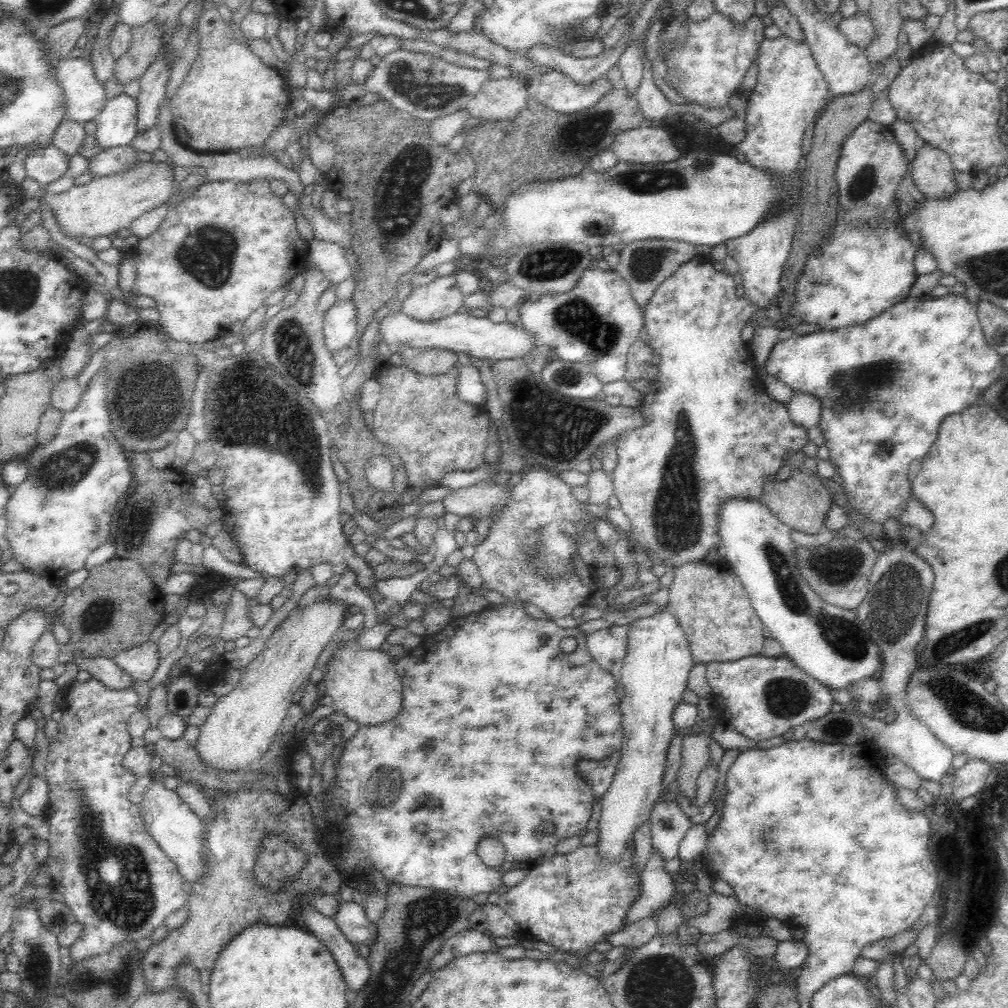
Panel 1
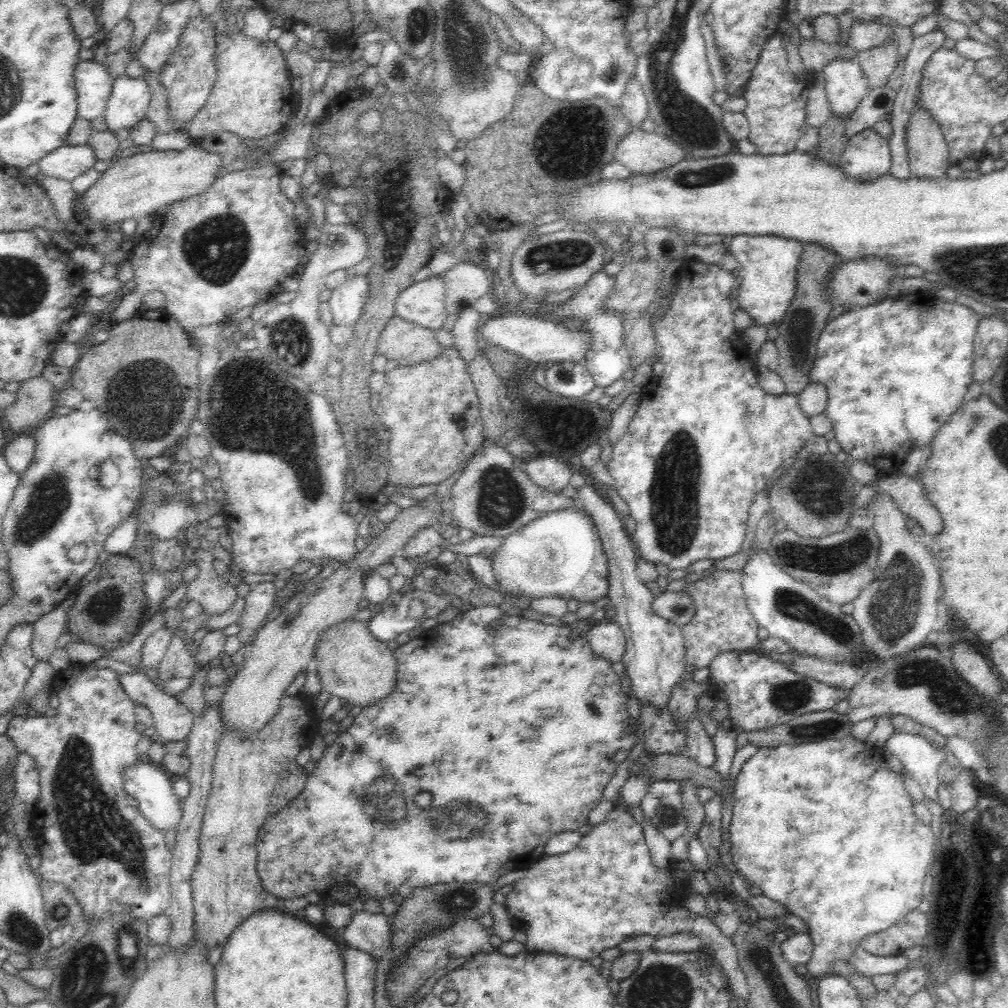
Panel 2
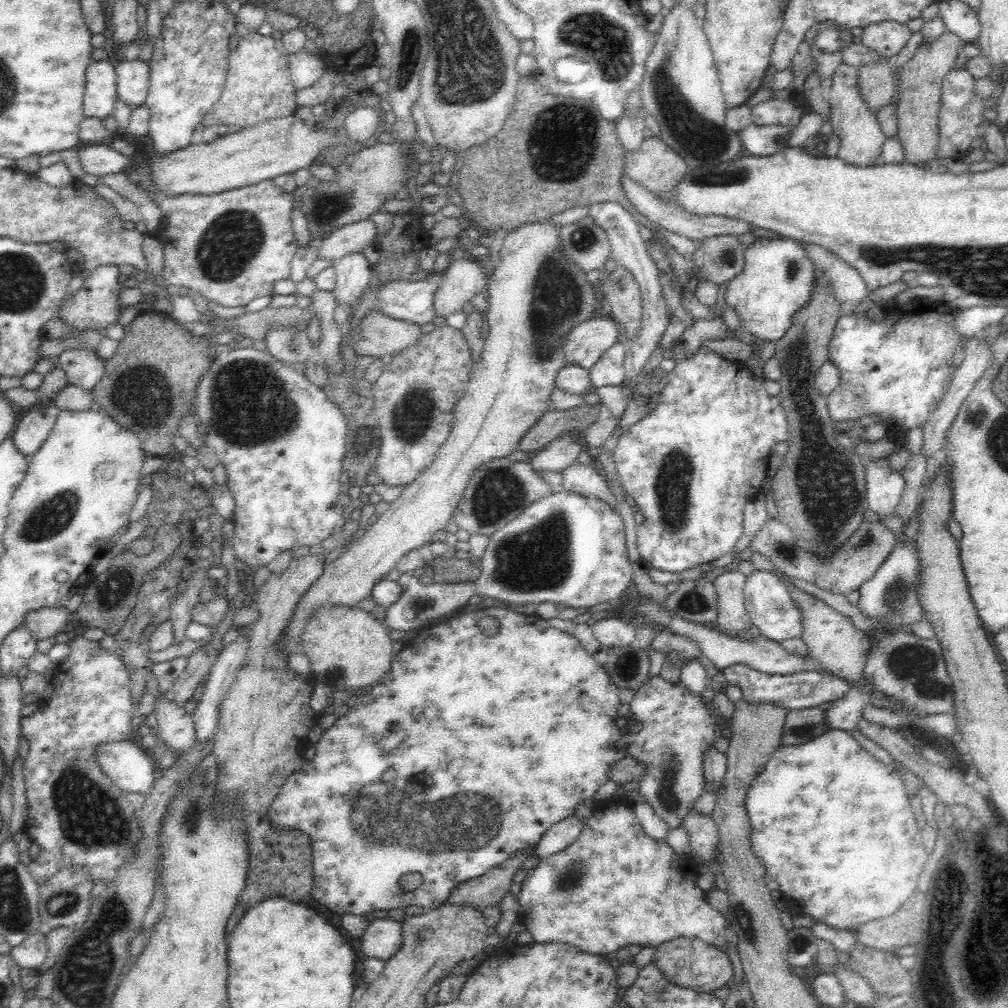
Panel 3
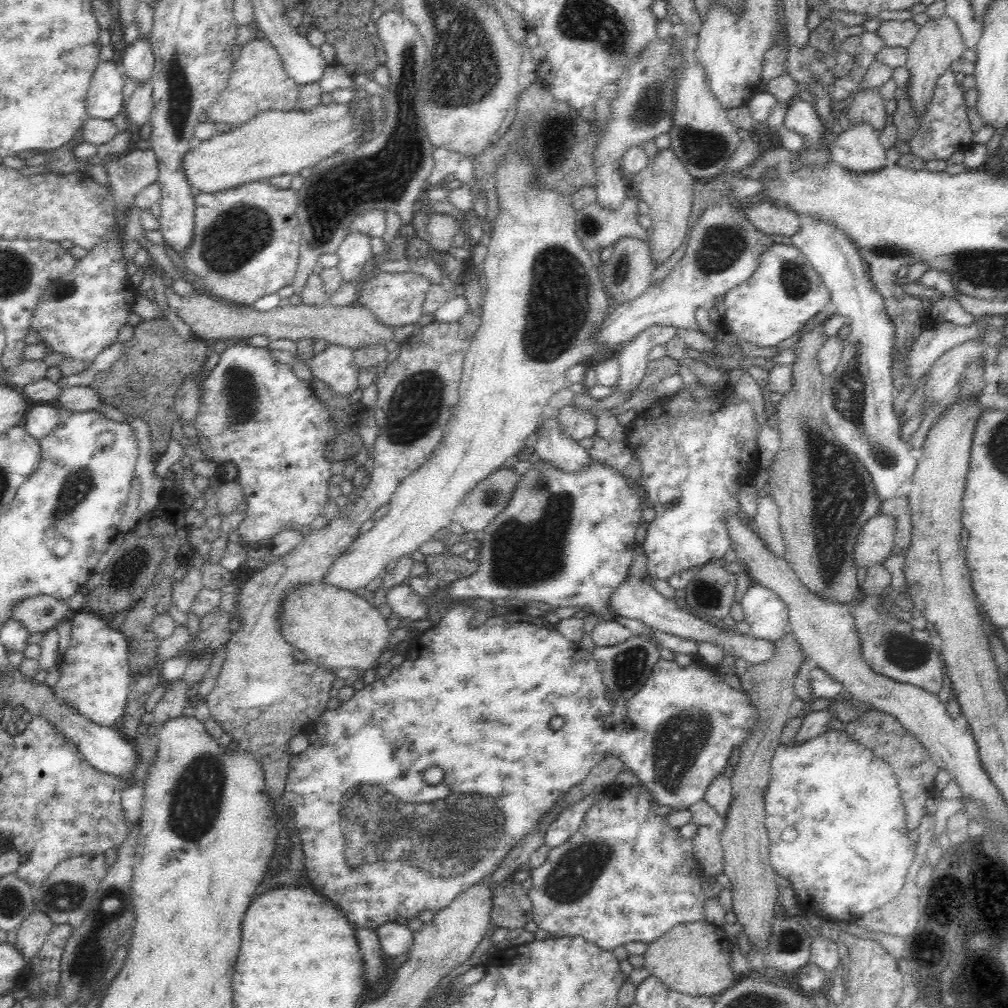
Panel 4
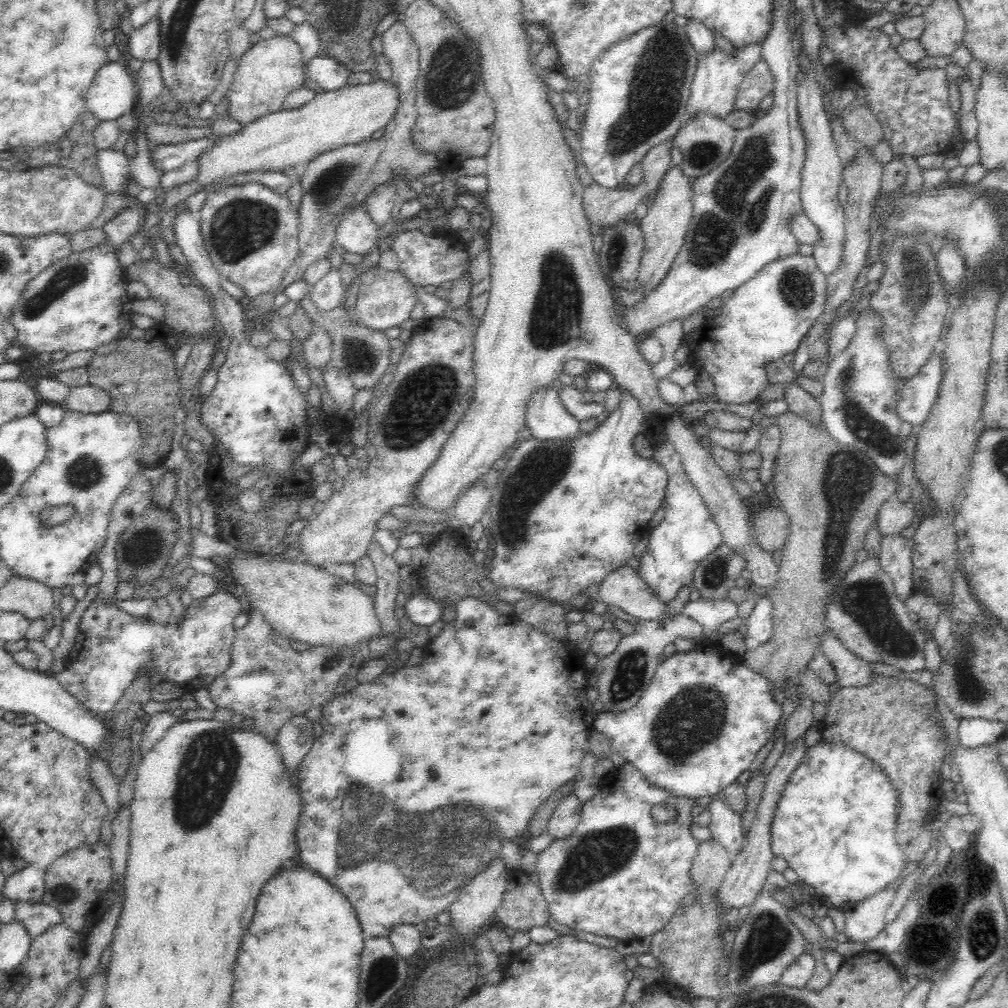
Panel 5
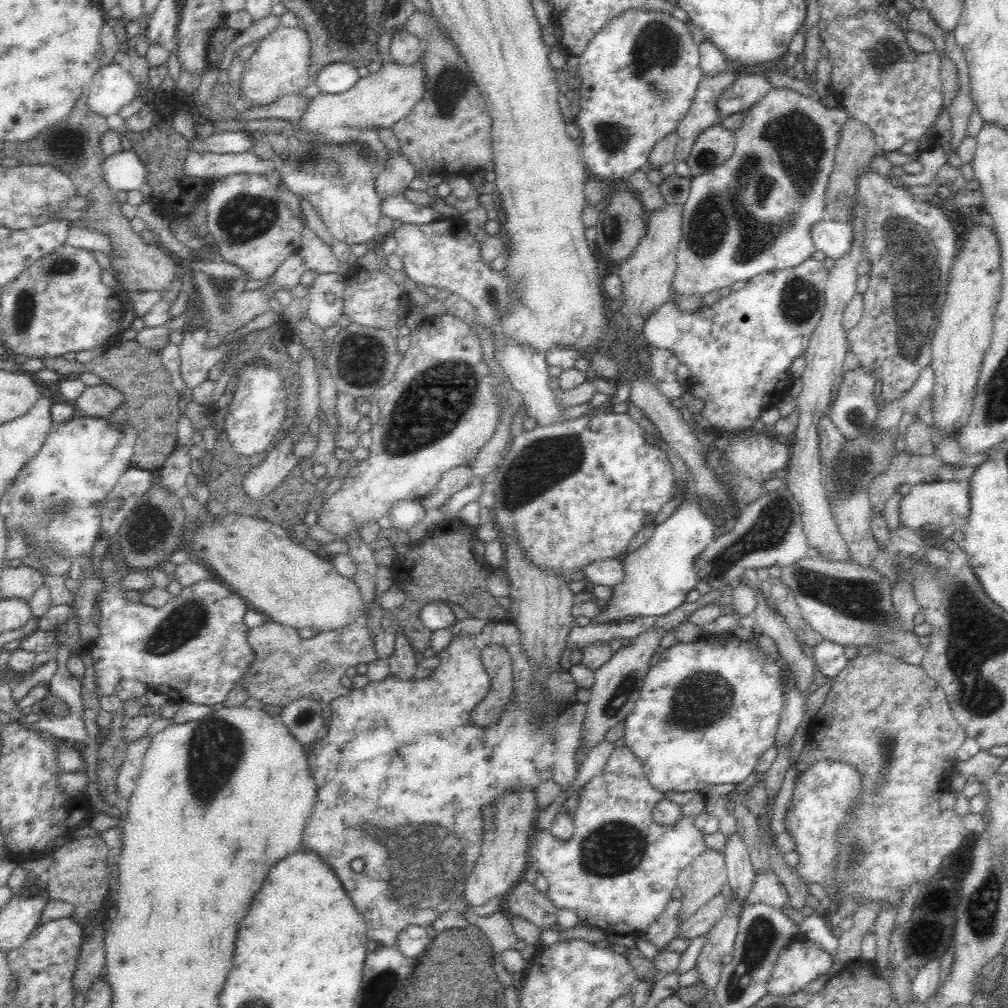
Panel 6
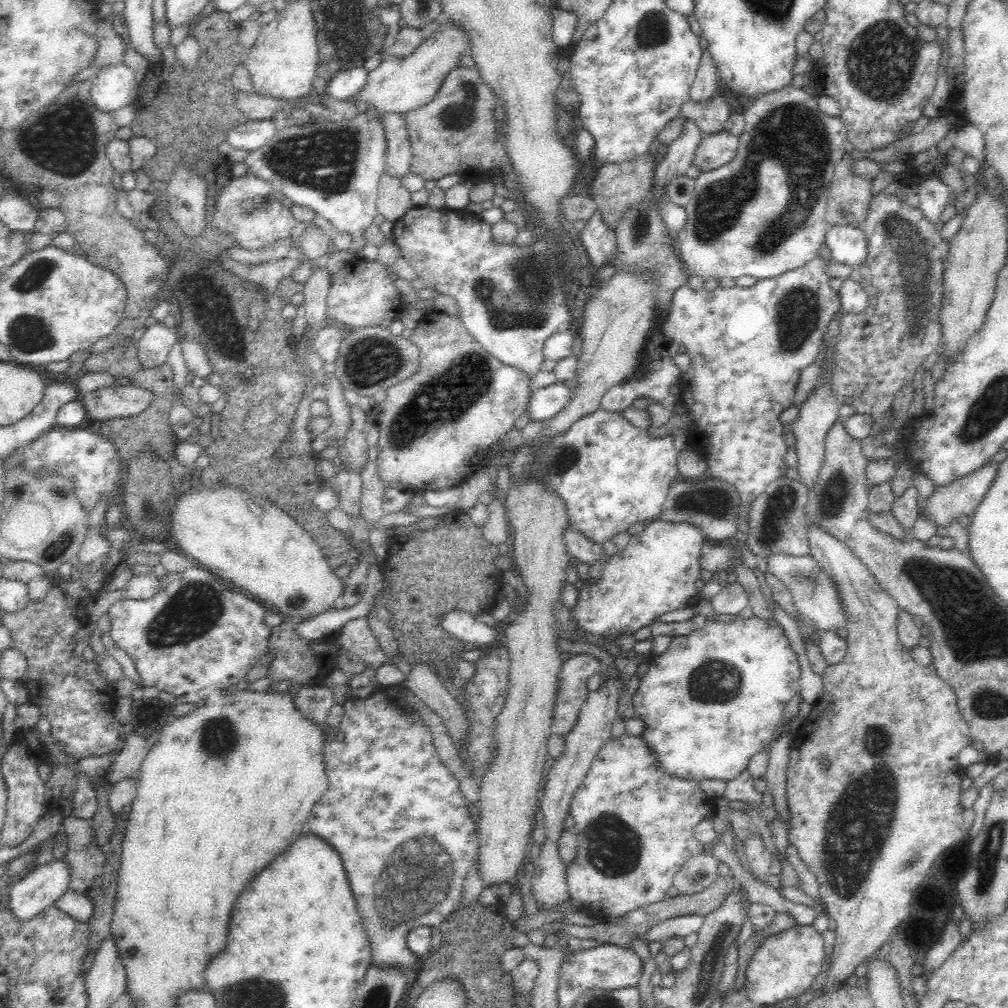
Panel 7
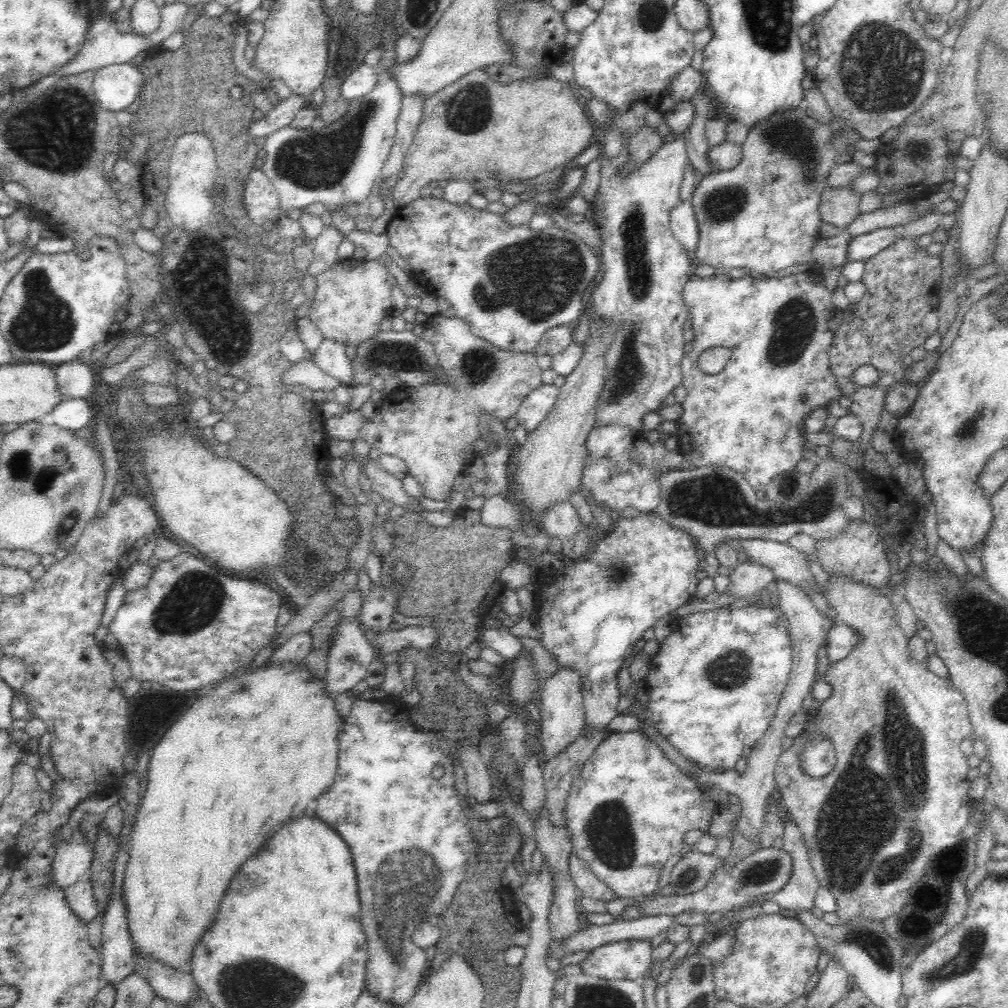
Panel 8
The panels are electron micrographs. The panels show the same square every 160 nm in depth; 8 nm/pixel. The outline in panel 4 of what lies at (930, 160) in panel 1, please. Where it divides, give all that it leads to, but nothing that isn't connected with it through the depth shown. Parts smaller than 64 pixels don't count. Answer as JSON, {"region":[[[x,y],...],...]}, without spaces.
{"region":[[[942,15],[940,20],[929,20],[925,26],[919,28],[915,39],[907,48],[908,58],[904,64],[909,73],[904,93],[911,104],[915,120],[923,117],[930,99],[933,99],[937,80],[950,70],[954,61],[961,58],[964,50],[966,47],[957,25],[946,15]]]}

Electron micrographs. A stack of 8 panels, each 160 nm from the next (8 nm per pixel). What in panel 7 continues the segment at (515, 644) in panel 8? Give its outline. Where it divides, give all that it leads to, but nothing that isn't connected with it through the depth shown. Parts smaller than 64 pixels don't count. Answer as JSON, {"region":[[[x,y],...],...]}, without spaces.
{"region":[[[450,610],[438,618],[438,625],[464,644],[476,644],[477,648],[492,647],[500,640],[494,626],[488,626],[475,619],[475,615],[465,610]]]}

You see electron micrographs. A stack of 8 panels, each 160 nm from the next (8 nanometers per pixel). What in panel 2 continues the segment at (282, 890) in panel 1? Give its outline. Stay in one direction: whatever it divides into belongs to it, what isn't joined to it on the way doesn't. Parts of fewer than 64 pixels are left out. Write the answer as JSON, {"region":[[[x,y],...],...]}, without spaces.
{"region":[[[286,695],[281,700],[280,710],[268,724],[261,728],[249,741],[240,741],[236,731],[223,733],[213,762],[213,777],[209,797],[202,816],[202,828],[198,840],[198,863],[192,872],[191,885],[194,910],[192,922],[193,940],[211,950],[222,946],[227,938],[248,916],[262,910],[280,910],[287,914],[296,913],[308,905],[321,902],[320,892],[312,890],[296,899],[280,899],[269,894],[259,882],[255,870],[257,862],[257,834],[262,825],[279,810],[291,805],[302,792],[310,775],[305,767],[298,766],[299,752],[310,747],[312,739],[319,734],[318,718],[312,714],[308,702],[302,702],[297,695]]]}

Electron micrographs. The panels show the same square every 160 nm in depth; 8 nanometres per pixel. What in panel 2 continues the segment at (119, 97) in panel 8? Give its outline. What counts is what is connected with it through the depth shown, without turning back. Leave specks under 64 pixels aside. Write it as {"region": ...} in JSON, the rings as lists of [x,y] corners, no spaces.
{"region":[[[79,61],[74,66],[77,116],[92,121],[101,116],[106,108],[113,82],[108,71],[97,61]]]}

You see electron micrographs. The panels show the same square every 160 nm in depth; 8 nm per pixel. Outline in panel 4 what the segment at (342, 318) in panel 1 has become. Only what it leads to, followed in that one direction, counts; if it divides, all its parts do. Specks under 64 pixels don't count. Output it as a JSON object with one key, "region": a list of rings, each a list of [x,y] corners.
{"region":[[[350,233],[337,248],[336,269],[342,280],[362,283],[362,276],[370,267],[375,256],[370,249],[370,237],[364,233]]]}

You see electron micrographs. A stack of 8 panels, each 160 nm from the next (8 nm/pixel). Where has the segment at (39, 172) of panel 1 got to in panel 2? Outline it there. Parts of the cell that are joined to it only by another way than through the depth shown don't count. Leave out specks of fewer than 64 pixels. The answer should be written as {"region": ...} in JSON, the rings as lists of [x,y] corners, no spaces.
{"region":[[[88,144],[62,145],[49,152],[33,168],[34,172],[60,180],[76,178],[95,163],[94,150]]]}

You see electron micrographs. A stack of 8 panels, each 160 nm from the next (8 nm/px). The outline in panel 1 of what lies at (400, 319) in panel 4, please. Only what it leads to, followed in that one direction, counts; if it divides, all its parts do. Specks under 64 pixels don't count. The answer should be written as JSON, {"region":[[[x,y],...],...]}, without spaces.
{"region":[[[456,275],[439,276],[424,286],[412,289],[411,293],[402,301],[400,310],[416,320],[430,322],[456,314],[465,304],[465,298],[466,295],[459,287]]]}

